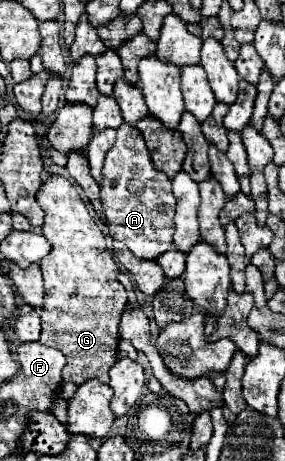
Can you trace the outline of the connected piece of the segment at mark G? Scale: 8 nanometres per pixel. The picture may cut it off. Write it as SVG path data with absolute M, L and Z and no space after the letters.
M51 175L37 193L37 203L45 213L43 235L53 245L51 253L41 261L43 281L45 281L45 305L41 313L41 343L47 347L59 349L67 357L67 365L63 369L63 381L73 381L81 385L89 379L99 379L101 383L109 381L107 371L117 361L117 345L119 345L119 317L127 303L127 291L117 281L119 267L113 253L107 249L105 235L101 233L99 225L89 215L83 199L79 197L77 189L59 175Z

